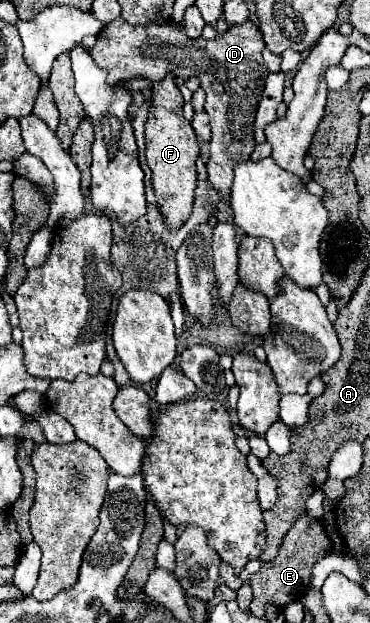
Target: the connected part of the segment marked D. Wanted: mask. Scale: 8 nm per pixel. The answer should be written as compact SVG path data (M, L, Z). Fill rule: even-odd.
M122 17L106 25L98 37L96 45L88 49L92 61L108 73L106 81L110 85L122 83L134 77L146 77L150 81L160 81L166 73L174 73L182 79L196 76L202 81L206 91L206 113L210 115L210 159L206 163L208 179L220 195L230 193L230 183L234 177L234 165L250 159L254 149L254 119L256 109L264 91L264 81L268 77L266 65L262 63L264 39L256 23L246 21L242 25L230 25L226 33L208 41L204 37L190 39L182 27L174 23L150 23L150 25L130 25Z

